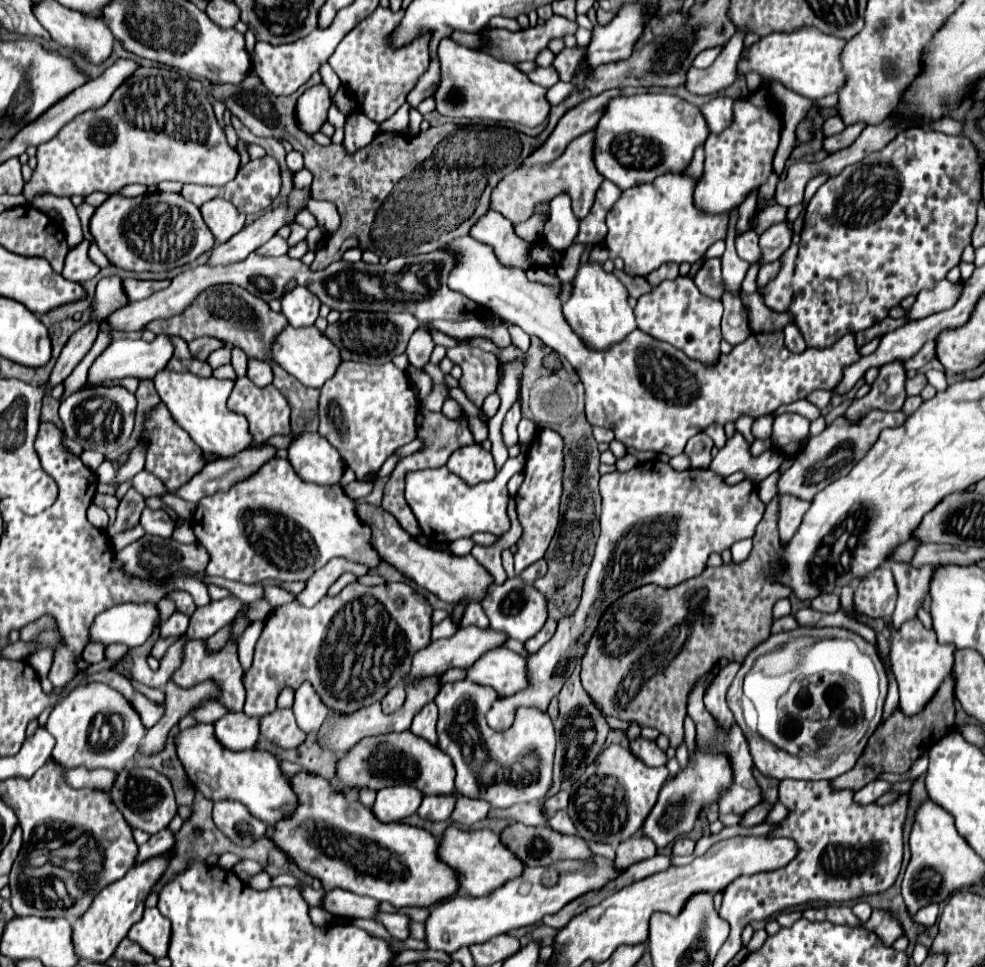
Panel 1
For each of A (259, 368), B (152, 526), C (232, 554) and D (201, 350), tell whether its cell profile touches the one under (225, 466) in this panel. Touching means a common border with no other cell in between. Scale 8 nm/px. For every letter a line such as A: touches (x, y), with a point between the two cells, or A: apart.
A: apart
B: apart
C: touches (237, 482)
D: apart

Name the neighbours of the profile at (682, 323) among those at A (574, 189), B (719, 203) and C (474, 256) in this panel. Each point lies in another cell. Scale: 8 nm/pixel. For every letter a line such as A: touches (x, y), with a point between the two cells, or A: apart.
A: apart
B: apart
C: touches (677, 348)

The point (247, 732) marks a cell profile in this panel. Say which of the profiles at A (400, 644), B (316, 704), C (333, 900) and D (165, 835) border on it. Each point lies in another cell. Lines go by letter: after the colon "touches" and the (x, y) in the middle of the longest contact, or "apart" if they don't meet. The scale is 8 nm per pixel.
A: touches (249, 715)
B: apart
C: apart
D: apart

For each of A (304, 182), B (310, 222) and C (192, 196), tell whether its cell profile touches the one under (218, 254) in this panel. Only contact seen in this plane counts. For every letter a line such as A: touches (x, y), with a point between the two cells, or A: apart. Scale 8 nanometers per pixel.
A: touches (302, 190)
B: touches (298, 212)
C: apart

